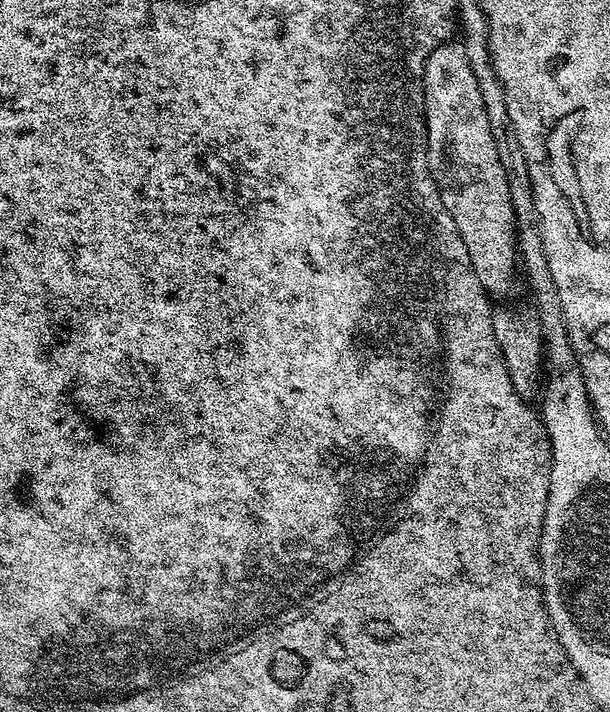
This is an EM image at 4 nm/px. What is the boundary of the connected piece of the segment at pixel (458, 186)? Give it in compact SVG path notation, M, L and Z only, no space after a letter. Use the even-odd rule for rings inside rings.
M449 42L439 44L426 58L426 70L424 71L424 121L428 131L428 165L430 174L440 191L442 206L454 218L454 226L458 226L458 234L462 234L462 242L466 242L466 250L470 254L470 262L474 274L478 274L478 282L489 294L504 292L512 284L512 279L518 272L518 247L516 235L516 223L514 222L514 206L510 202L510 186L506 186L506 170L502 170L502 161L498 158L498 150L494 146L494 137L490 134L490 122L486 118L486 106L482 106L482 90L478 90L478 78L474 78L474 70L470 70L470 61L466 58L466 50L463 43Z

